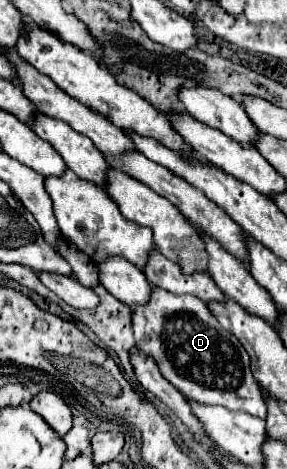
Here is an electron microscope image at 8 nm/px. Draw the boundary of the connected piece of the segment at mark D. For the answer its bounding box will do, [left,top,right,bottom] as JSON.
[133,286,267,418]

